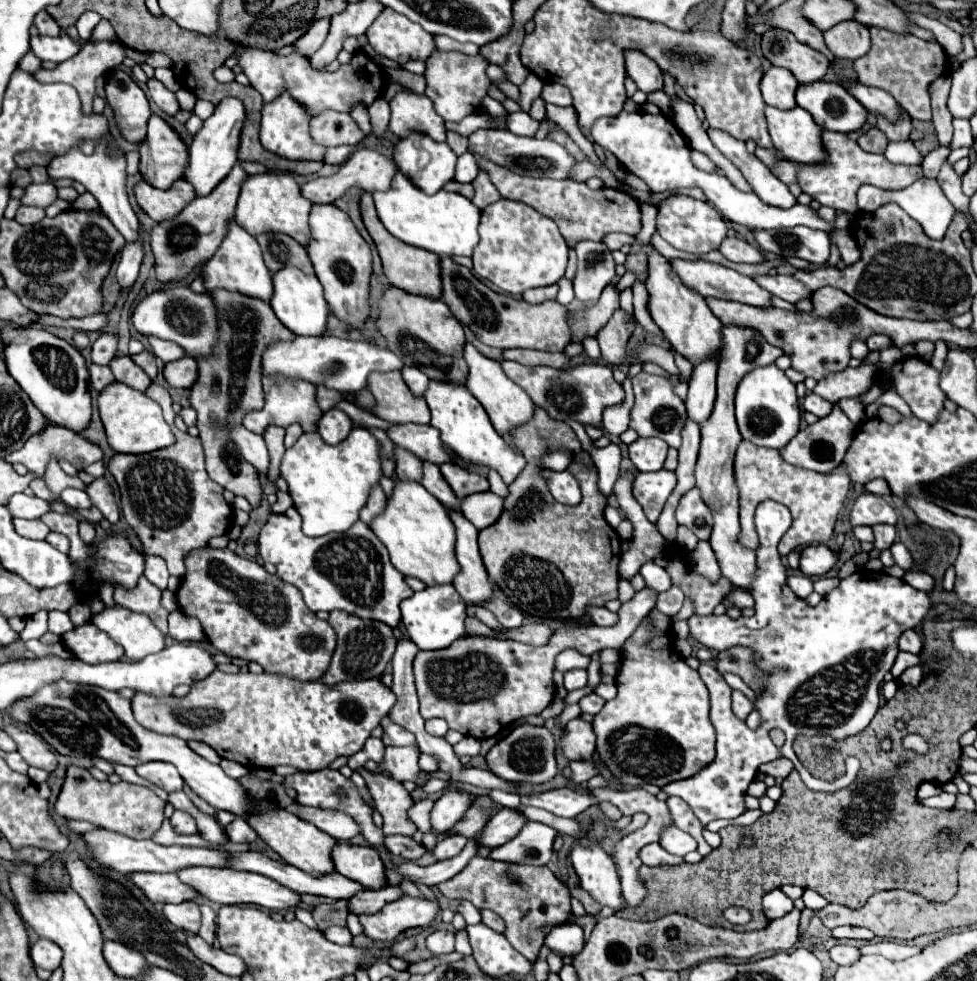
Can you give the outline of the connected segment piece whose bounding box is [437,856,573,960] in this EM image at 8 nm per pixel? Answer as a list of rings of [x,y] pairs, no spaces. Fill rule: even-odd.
[[[475,856],[455,878],[439,884],[437,888],[445,898],[469,900],[481,910],[489,908],[497,912],[507,926],[505,938],[529,960],[537,960],[539,950],[545,944],[547,932],[543,932],[543,928],[569,924],[573,916],[567,886],[561,884],[545,866],[521,866]],[[511,878],[517,878],[517,884]]]

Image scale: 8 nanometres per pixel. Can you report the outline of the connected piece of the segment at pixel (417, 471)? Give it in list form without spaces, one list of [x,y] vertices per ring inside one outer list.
[[[395,446],[395,474],[399,480],[421,480],[421,460],[409,450]]]

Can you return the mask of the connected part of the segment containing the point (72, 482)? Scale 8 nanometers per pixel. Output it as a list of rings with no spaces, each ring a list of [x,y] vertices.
[[[51,460],[47,464],[47,470],[45,470],[45,476],[43,476],[45,484],[49,486],[51,492],[55,494],[61,494],[61,490],[66,487],[74,487],[79,489],[86,488],[86,485],[79,480],[79,476],[69,476],[61,470],[61,466],[57,464],[57,460]]]

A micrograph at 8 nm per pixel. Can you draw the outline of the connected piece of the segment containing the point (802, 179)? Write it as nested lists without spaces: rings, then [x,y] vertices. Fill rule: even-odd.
[[[821,132],[821,142],[827,152],[827,158],[817,164],[799,164],[797,182],[805,194],[809,194],[813,200],[817,200],[821,206],[831,206],[835,210],[855,214],[859,210],[857,206],[857,190],[863,184],[871,184],[877,188],[887,190],[899,190],[923,176],[921,166],[907,166],[907,164],[893,164],[883,154],[869,154],[859,148],[855,140],[851,140],[847,134],[839,132]]]

